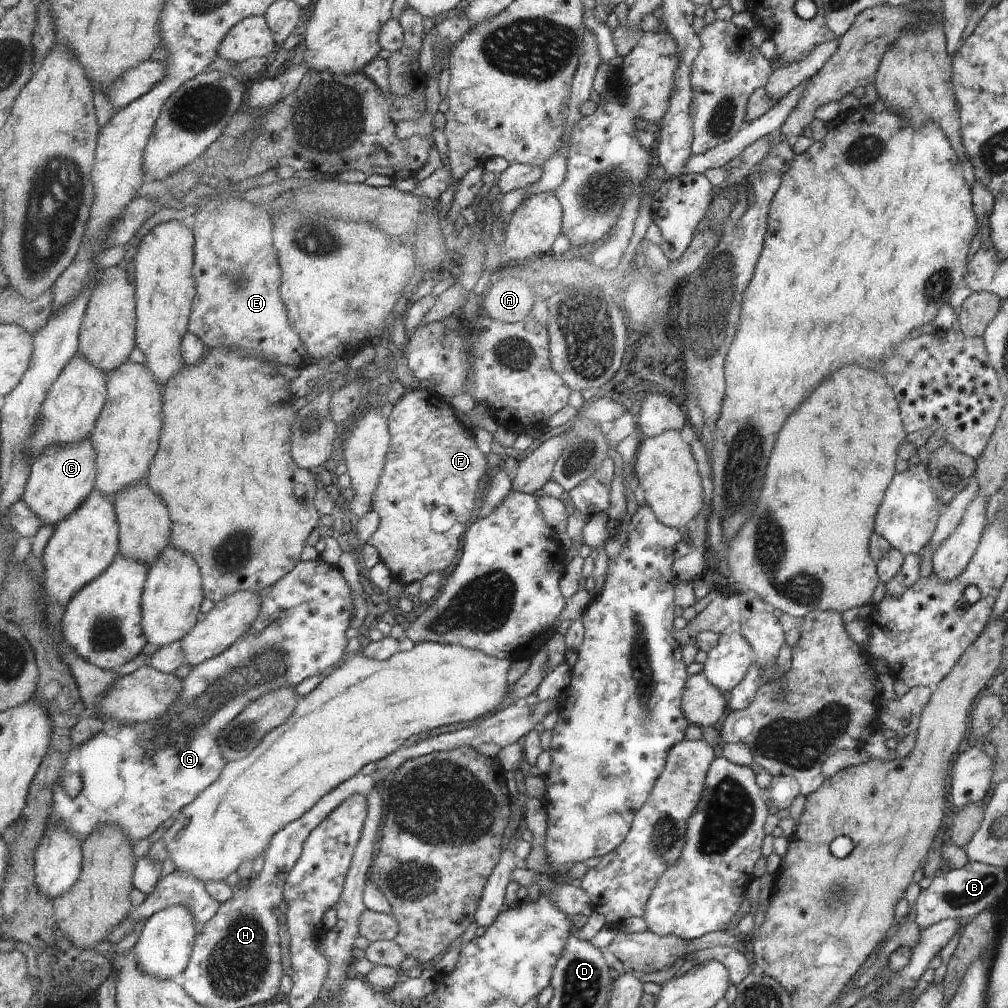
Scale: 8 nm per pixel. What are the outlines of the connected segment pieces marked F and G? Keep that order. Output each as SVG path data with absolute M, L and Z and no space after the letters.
M421 385L418 388L407 390L404 395L394 404L389 421L389 432L391 433L391 442L389 452L387 456L387 462L385 462L385 468L383 474L381 474L381 480L379 488L377 488L374 510L380 517L377 530L372 534L368 540L368 544L374 546L378 551L380 560L386 565L391 572L392 580L402 583L404 586L407 584L413 584L413 582L419 582L423 578L427 578L431 572L435 574L445 574L451 564L455 562L457 554L459 554L459 548L461 548L461 540L463 536L468 534L469 524L471 520L475 521L475 514L477 514L477 492L479 492L479 484L481 484L481 478L487 474L487 468L489 468L489 460L487 460L487 454L479 450L477 446L477 440L475 440L475 434L471 428L467 428L463 422L457 420L455 416L456 409L451 408L441 394L437 394L433 389L426 388Z
M320 556L312 561L301 561L284 579L262 591L263 606L252 627L227 651L194 669L183 679L185 692L181 700L165 716L133 726L106 722L101 734L83 746L73 746L65 761L64 773L79 772L83 778L83 792L70 797L63 787L57 786L53 796L50 822L63 824L80 835L81 842L105 824L113 824L129 834L131 844L149 838L163 822L173 818L177 811L195 802L201 792L221 778L229 760L223 758L218 735L229 726L250 704L269 692L299 686L307 678L325 674L336 668L347 655L347 630L353 618L353 594L343 572L337 566L323 562Z

